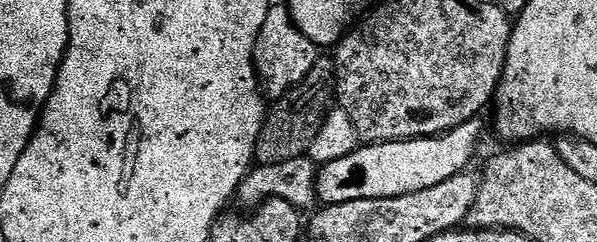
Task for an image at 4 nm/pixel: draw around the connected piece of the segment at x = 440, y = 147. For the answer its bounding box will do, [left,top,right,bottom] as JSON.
[315,120,483,206]

